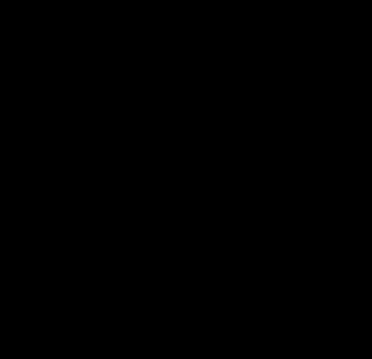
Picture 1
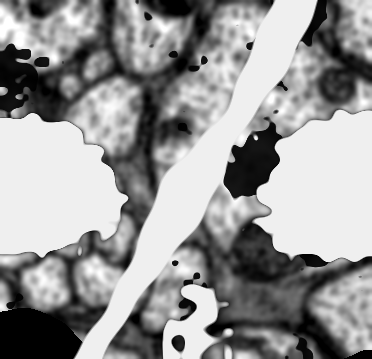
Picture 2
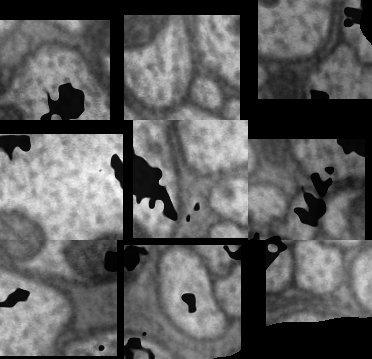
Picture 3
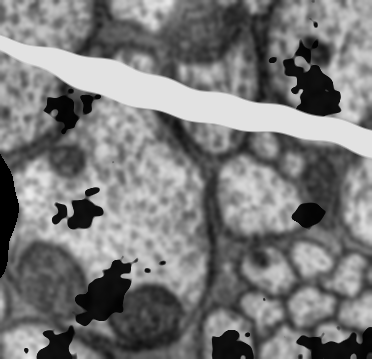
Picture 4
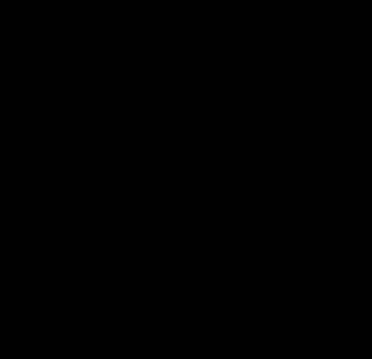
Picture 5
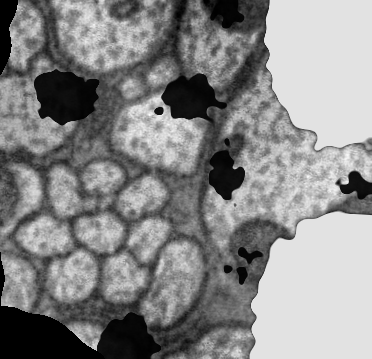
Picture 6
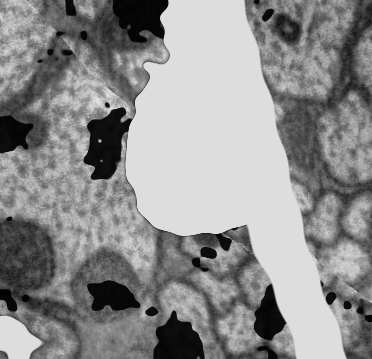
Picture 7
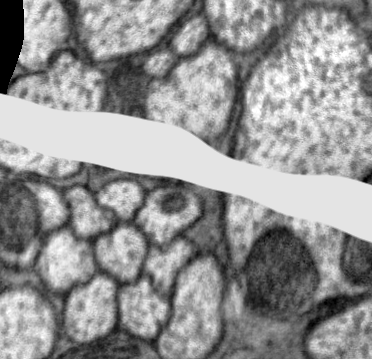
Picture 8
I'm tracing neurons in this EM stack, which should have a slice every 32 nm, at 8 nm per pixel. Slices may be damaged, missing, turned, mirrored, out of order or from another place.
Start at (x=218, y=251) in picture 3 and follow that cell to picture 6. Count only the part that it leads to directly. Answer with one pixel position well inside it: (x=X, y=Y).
(x=144, y=237)

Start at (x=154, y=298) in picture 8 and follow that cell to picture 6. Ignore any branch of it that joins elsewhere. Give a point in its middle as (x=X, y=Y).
(x=121, y=281)

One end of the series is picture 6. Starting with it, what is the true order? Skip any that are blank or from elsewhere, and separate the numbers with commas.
6, 2, 3, 4, 7, 8

